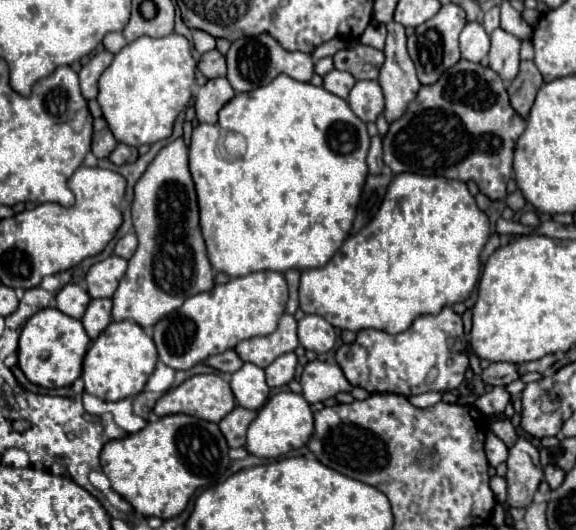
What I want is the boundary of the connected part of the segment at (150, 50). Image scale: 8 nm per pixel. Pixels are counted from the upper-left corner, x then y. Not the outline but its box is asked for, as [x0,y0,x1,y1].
[97,34,197,146]

